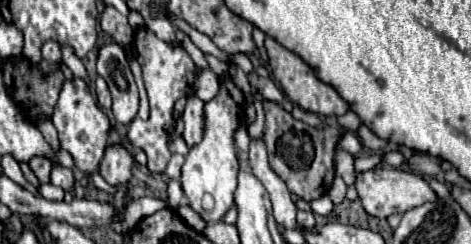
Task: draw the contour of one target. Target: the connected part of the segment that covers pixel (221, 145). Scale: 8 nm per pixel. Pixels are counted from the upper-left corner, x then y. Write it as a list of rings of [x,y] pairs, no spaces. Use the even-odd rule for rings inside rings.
[[[224,74],[220,78],[220,90],[218,94],[204,104],[204,136],[202,140],[190,148],[184,166],[182,166],[182,190],[186,198],[190,200],[190,206],[206,220],[222,220],[222,216],[230,210],[234,204],[234,190],[236,190],[236,176],[238,176],[238,158],[236,158],[236,140],[234,132],[240,126],[242,120],[242,108],[244,108],[244,94],[236,86],[230,74]],[[204,194],[214,196],[214,210],[204,212],[200,202]]]

